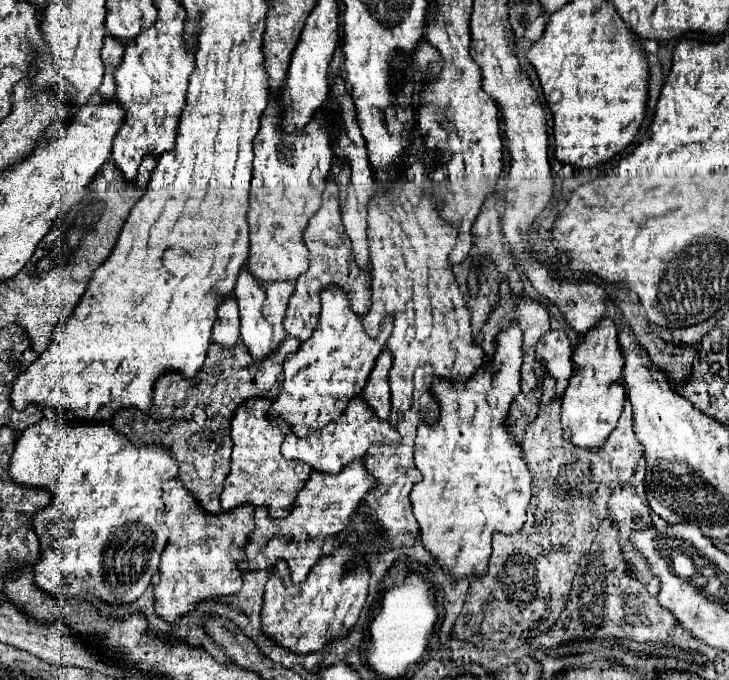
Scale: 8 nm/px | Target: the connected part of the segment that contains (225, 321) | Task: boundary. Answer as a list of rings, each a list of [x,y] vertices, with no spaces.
[[[226,296],[226,300],[218,304],[212,340],[224,348],[232,348],[240,340],[240,314],[238,314],[238,304],[232,296]]]

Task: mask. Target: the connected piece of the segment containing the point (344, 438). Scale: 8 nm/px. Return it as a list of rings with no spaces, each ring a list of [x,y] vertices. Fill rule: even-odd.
[[[356,396],[354,400],[350,400],[348,408],[342,412],[342,418],[330,422],[328,426],[320,428],[318,432],[312,432],[306,438],[296,438],[294,432],[288,432],[286,440],[282,444],[282,456],[288,460],[302,460],[302,462],[310,464],[314,470],[338,474],[346,464],[350,464],[354,460],[362,460],[372,442],[398,444],[398,440],[400,440],[400,436],[398,436],[396,428],[392,428],[392,424],[388,420],[384,422],[378,416],[374,416],[374,412],[372,412],[372,408],[368,408],[366,400]]]

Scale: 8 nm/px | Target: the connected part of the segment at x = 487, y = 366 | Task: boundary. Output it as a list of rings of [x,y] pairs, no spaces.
[[[510,322],[496,334],[496,348],[492,360],[486,360],[468,382],[436,380],[430,386],[430,394],[440,408],[438,420],[428,424],[420,420],[416,434],[416,468],[422,472],[422,482],[412,488],[410,500],[414,516],[420,524],[420,536],[424,548],[442,564],[446,572],[456,578],[484,574],[492,552],[490,540],[494,532],[512,534],[526,522],[526,508],[530,504],[532,480],[524,458],[522,444],[506,430],[506,416],[510,404],[520,392],[520,364],[522,364],[522,328],[518,322]]]

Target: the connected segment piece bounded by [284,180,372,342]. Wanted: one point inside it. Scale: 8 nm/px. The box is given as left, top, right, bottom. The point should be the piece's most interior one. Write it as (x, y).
(332, 261)

